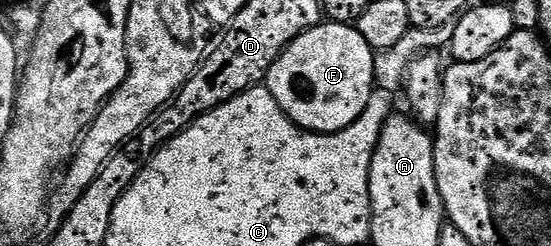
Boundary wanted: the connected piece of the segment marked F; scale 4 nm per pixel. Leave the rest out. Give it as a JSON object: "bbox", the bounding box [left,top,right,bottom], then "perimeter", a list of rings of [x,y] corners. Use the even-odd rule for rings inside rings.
{"bbox":[266,21,377,134],"perimeter":[[[321,21],[319,26],[303,30],[278,56],[278,60],[268,69],[266,85],[268,91],[278,100],[282,112],[302,130],[312,130],[316,134],[333,134],[358,120],[362,108],[370,100],[376,78],[377,55],[362,40],[355,25],[346,22]]]}

